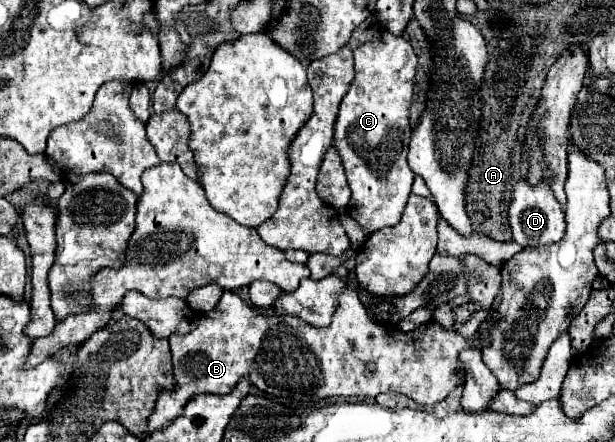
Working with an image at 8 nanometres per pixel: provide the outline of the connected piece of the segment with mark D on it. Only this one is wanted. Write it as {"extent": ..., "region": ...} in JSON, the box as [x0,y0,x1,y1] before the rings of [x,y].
{"extent":[508,181,564,249],"region":[[[520,181],[514,189],[514,197],[512,197],[508,215],[510,215],[510,227],[514,233],[514,241],[522,249],[544,247],[544,245],[560,241],[564,235],[564,211],[560,207],[560,203],[554,199],[550,187],[544,183],[538,187],[532,187],[526,181]]]}

